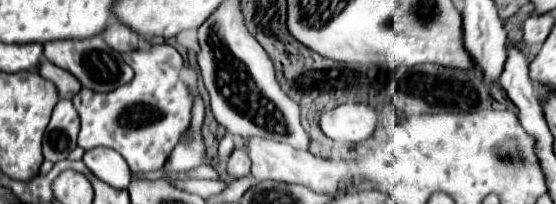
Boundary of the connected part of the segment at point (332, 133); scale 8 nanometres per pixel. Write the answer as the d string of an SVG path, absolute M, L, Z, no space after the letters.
M346 103L322 113L318 119L318 127L326 137L334 141L358 143L374 133L378 121L380 115L376 109L364 103Z

